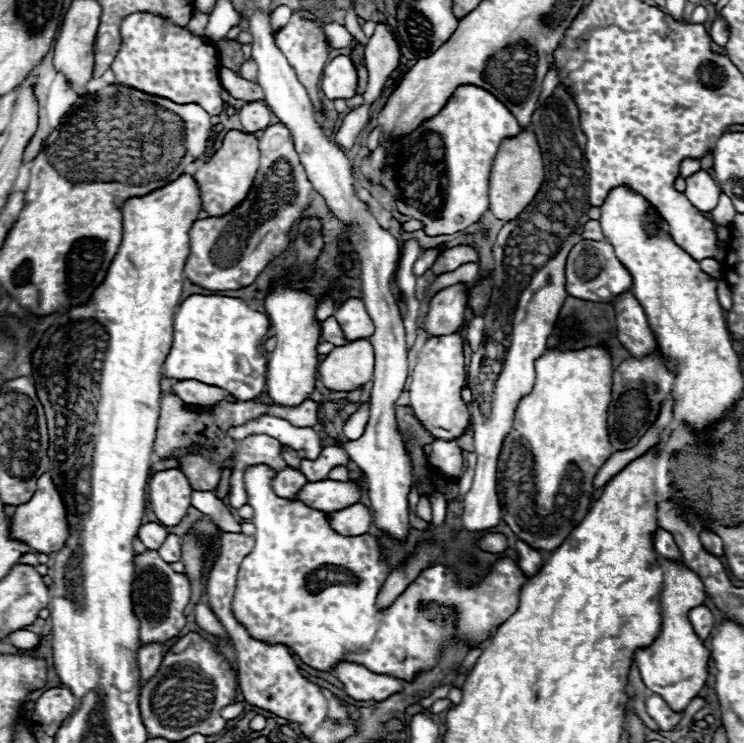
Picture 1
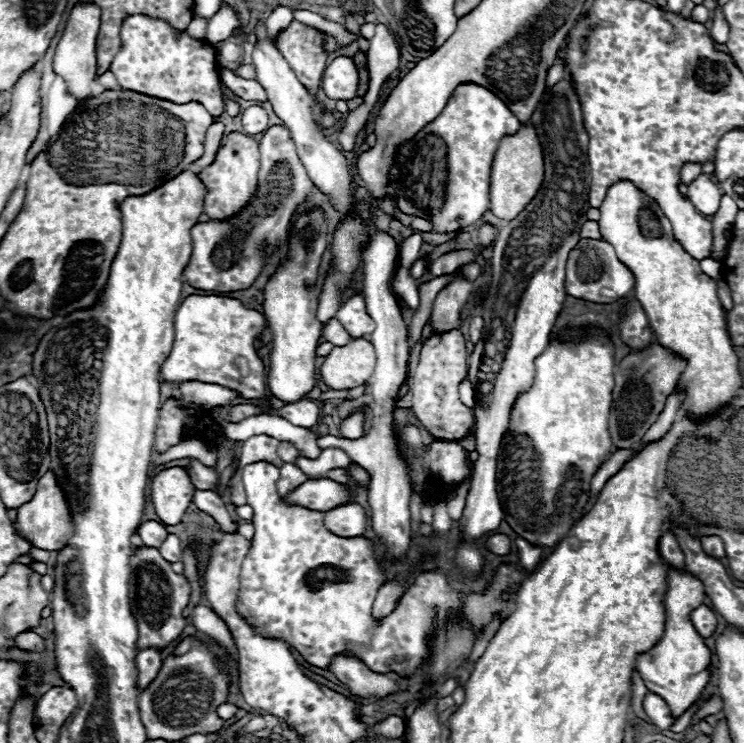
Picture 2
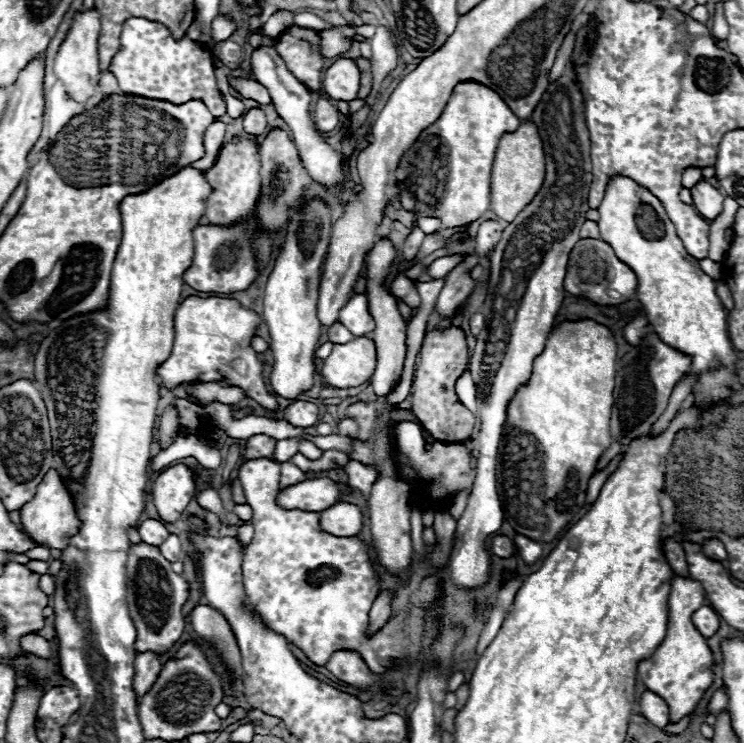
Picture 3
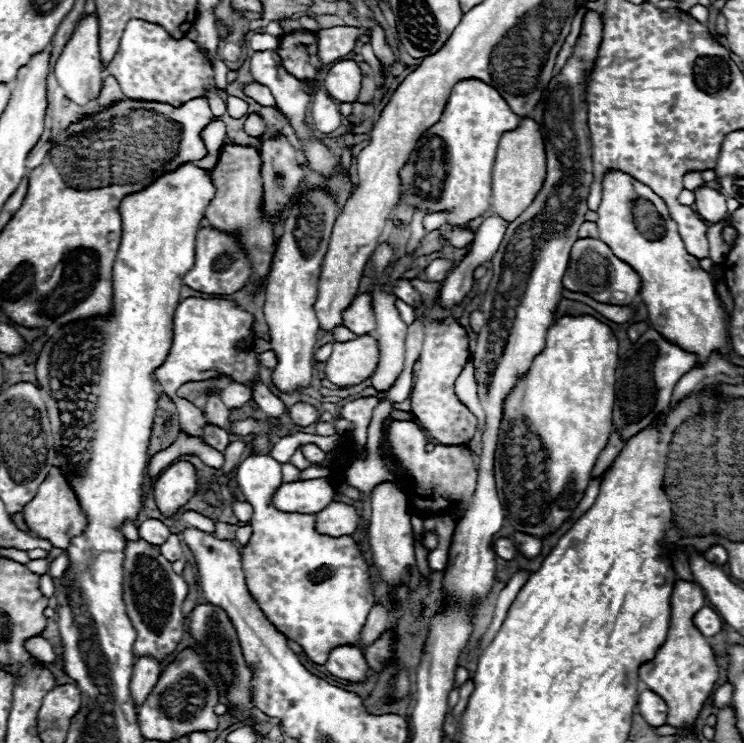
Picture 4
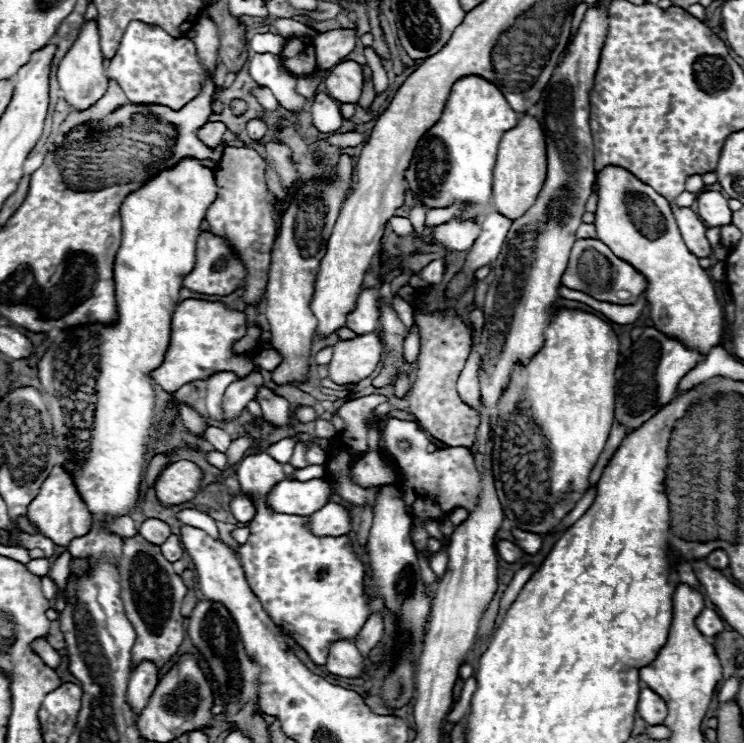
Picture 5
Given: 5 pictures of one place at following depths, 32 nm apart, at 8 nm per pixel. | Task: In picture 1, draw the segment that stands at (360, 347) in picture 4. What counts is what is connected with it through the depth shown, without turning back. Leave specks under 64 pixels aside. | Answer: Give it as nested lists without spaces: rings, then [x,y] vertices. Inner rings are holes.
[[[368,340],[336,346],[318,366],[320,382],[332,392],[350,392],[370,382],[374,374],[374,348]]]

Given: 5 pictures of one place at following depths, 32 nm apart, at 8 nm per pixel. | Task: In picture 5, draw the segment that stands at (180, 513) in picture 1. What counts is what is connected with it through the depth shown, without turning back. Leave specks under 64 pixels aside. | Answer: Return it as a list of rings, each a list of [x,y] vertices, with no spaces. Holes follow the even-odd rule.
[[[188,460],[172,462],[160,472],[154,484],[156,498],[164,508],[180,506],[196,496],[196,492],[200,490],[200,480],[202,470],[196,464]]]

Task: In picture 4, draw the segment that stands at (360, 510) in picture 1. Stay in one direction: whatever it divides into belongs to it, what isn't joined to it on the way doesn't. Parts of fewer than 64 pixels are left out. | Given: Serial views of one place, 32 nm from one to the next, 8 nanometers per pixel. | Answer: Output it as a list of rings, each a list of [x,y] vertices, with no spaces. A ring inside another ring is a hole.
[[[332,502],[328,508],[316,514],[316,528],[328,536],[350,536],[358,530],[358,512],[354,506]]]

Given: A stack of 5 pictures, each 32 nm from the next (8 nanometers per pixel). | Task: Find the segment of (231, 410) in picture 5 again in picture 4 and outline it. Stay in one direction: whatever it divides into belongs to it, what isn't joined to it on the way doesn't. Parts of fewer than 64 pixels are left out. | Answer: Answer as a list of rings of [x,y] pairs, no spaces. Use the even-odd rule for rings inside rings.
[[[230,384],[220,392],[220,398],[230,410],[236,410],[242,408],[242,404],[248,402],[252,396],[250,396],[250,388],[242,384]]]

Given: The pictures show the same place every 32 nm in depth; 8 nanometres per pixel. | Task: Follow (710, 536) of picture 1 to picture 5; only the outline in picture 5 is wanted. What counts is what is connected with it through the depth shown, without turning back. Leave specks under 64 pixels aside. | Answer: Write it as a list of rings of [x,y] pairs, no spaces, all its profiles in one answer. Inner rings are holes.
[[[722,548],[712,550],[712,552],[706,556],[706,562],[708,562],[710,566],[714,566],[714,568],[720,568],[720,570],[728,568],[728,556],[726,556],[726,552],[724,552]]]

